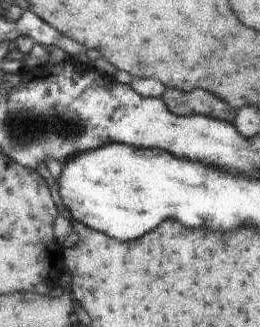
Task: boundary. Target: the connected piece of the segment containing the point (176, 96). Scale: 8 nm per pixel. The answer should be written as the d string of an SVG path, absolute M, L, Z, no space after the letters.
M167 88L161 99L168 105L168 109L174 115L205 115L214 119L221 119L232 123L235 118L235 110L213 94L205 90L191 90L183 92L176 88Z

